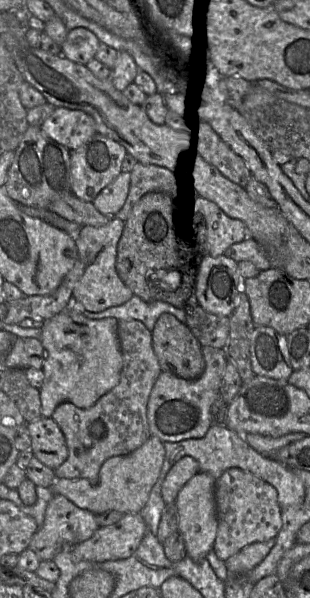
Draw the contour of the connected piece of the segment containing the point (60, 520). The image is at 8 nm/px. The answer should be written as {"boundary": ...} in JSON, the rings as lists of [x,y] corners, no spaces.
{"boundary":[[[53,494],[46,507],[44,522],[33,535],[28,548],[40,561],[52,560],[59,550],[72,548],[89,539],[98,528],[94,513],[77,507],[63,495]]]}

